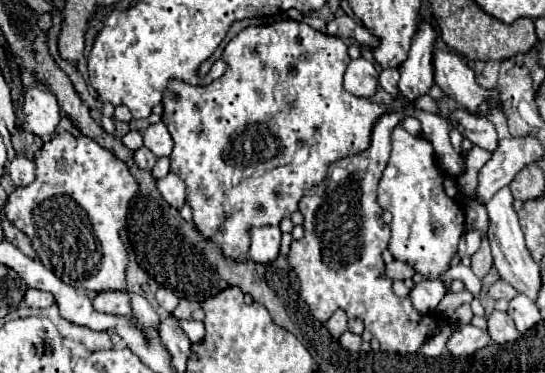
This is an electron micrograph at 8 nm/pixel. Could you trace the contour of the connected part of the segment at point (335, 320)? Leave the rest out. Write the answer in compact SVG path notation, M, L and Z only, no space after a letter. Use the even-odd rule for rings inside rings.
M337 310L329 320L327 320L327 330L329 330L329 334L333 336L333 338L339 338L345 330L347 330L347 316L345 316L345 312L341 312L341 310Z

